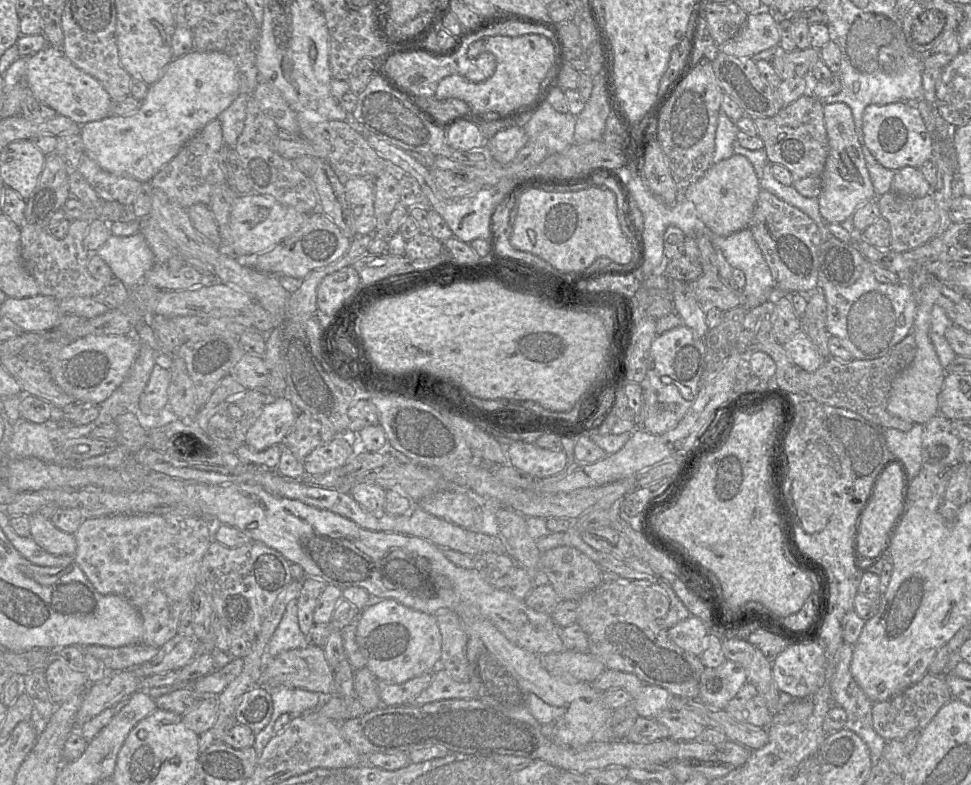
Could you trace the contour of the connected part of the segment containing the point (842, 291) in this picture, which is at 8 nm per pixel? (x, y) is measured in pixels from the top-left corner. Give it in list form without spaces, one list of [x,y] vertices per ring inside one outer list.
[[[864,262],[861,277],[851,286],[838,287],[826,279],[820,280],[827,302],[826,329],[839,339],[856,360],[871,360],[885,356],[896,344],[911,333],[916,313],[913,291],[906,284],[879,282]]]

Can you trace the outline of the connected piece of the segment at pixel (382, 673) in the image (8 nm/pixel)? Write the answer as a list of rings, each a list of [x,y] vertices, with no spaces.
[[[382,599],[361,611],[356,640],[366,657],[366,667],[379,681],[388,684],[404,683],[433,672],[439,665],[442,641],[435,616],[411,609],[394,599]]]

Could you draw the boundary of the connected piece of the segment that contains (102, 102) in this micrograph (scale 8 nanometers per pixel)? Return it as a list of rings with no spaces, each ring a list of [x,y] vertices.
[[[49,45],[27,58],[26,83],[41,103],[81,126],[111,115],[112,99],[107,91],[98,80],[77,68],[60,48]]]

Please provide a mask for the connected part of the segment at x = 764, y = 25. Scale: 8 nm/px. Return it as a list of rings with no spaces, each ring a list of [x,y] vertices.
[[[762,9],[748,14],[740,31],[720,46],[720,51],[736,57],[752,57],[778,46],[779,41],[779,18],[770,10]]]

